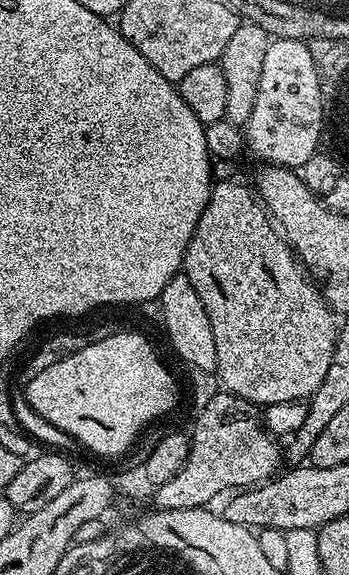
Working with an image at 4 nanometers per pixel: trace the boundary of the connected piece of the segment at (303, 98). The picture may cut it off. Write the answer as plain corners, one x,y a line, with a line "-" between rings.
279,37
273,38
266,49
266,61
262,64
262,81
258,87
258,101
254,101
254,113
250,113
248,122
246,124
246,143
252,146
252,151
258,158
264,159
260,161
267,161
272,165
279,165
281,167
291,167
293,169
303,168
306,161
310,161
310,157
317,154
321,150
320,139
322,143
322,136
325,134
324,126
324,103
323,91
320,88
320,71
316,67
315,57
313,57
310,48
301,40
288,40

